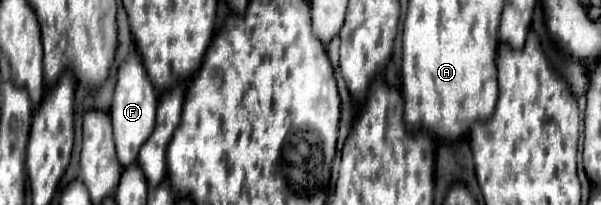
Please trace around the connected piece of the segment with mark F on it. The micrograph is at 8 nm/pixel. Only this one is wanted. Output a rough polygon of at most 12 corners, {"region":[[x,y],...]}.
{"region":[[138,52],[118,70],[110,118],[128,168],[154,130],[158,96]]}

